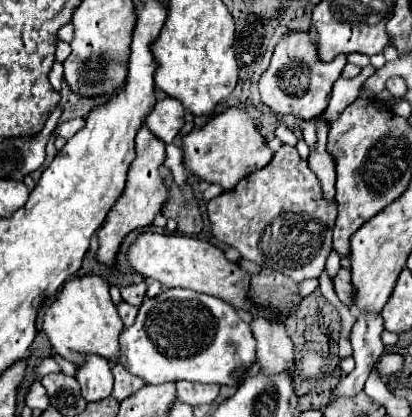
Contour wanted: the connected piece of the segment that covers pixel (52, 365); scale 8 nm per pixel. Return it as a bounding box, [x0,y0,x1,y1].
[35,357,61,379]

